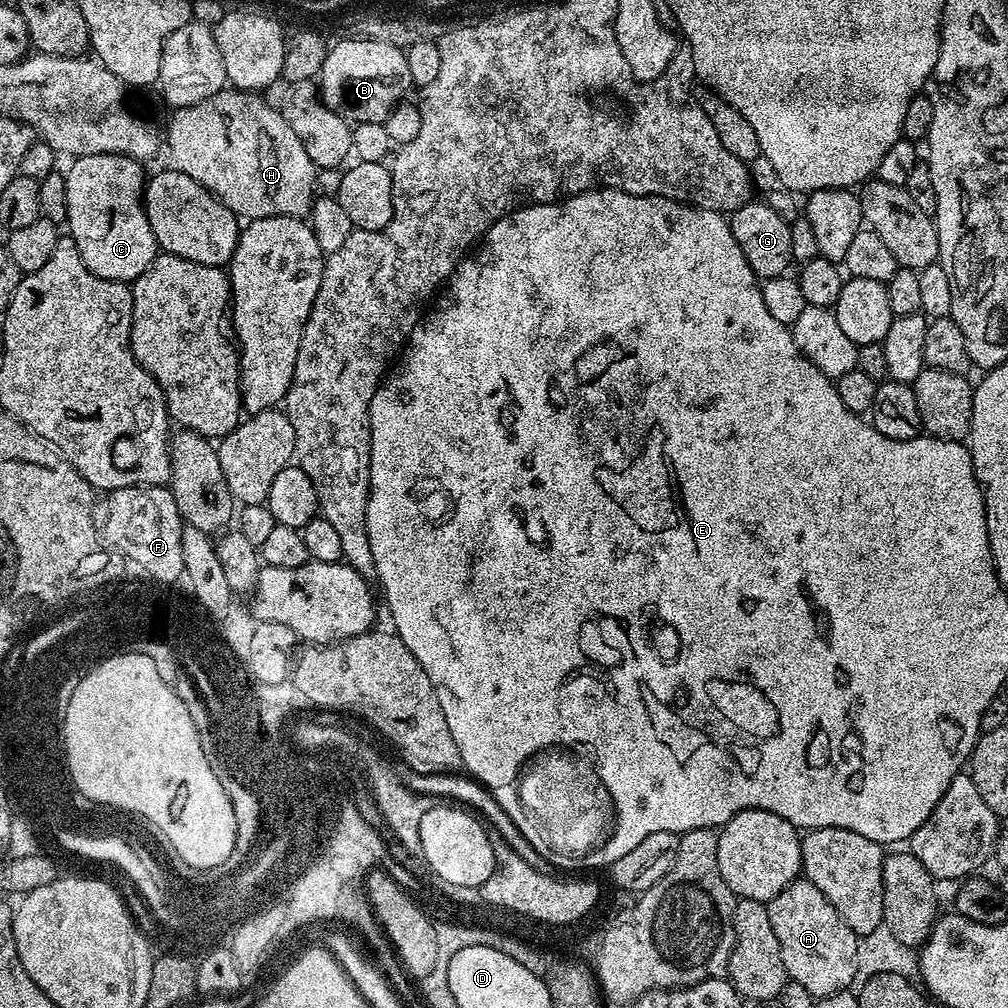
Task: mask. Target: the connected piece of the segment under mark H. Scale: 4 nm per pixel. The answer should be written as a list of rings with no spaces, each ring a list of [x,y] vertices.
[[[225,90],[214,94],[210,98],[206,98],[197,104],[191,104],[185,108],[177,108],[171,114],[172,121],[168,124],[168,136],[166,132],[166,152],[172,155],[171,163],[182,174],[190,174],[190,178],[194,178],[194,182],[198,182],[206,190],[210,190],[225,204],[231,212],[236,213],[237,217],[243,218],[245,221],[257,220],[258,218],[274,218],[275,216],[299,216],[307,217],[312,210],[312,202],[314,199],[314,191],[312,187],[316,184],[316,175],[318,169],[312,163],[310,154],[306,154],[306,149],[302,147],[302,142],[298,138],[298,134],[294,134],[294,130],[290,130],[290,122],[286,122],[283,111],[279,107],[271,108],[264,101],[263,95],[255,92],[242,92],[239,90]]]

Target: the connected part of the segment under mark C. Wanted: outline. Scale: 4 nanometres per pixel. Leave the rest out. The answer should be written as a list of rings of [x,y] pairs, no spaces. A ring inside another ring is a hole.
[[[118,154],[78,156],[66,168],[67,231],[82,254],[82,262],[94,274],[107,280],[137,280],[158,254],[154,230],[150,230],[142,193],[145,165]]]

